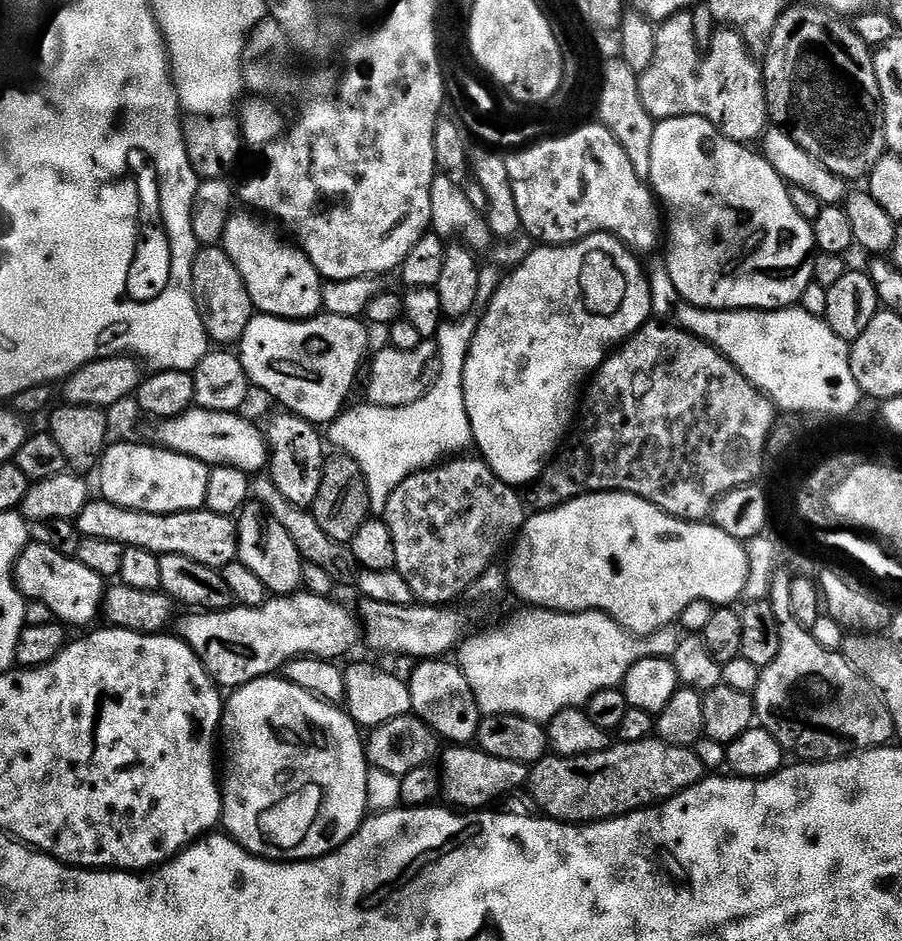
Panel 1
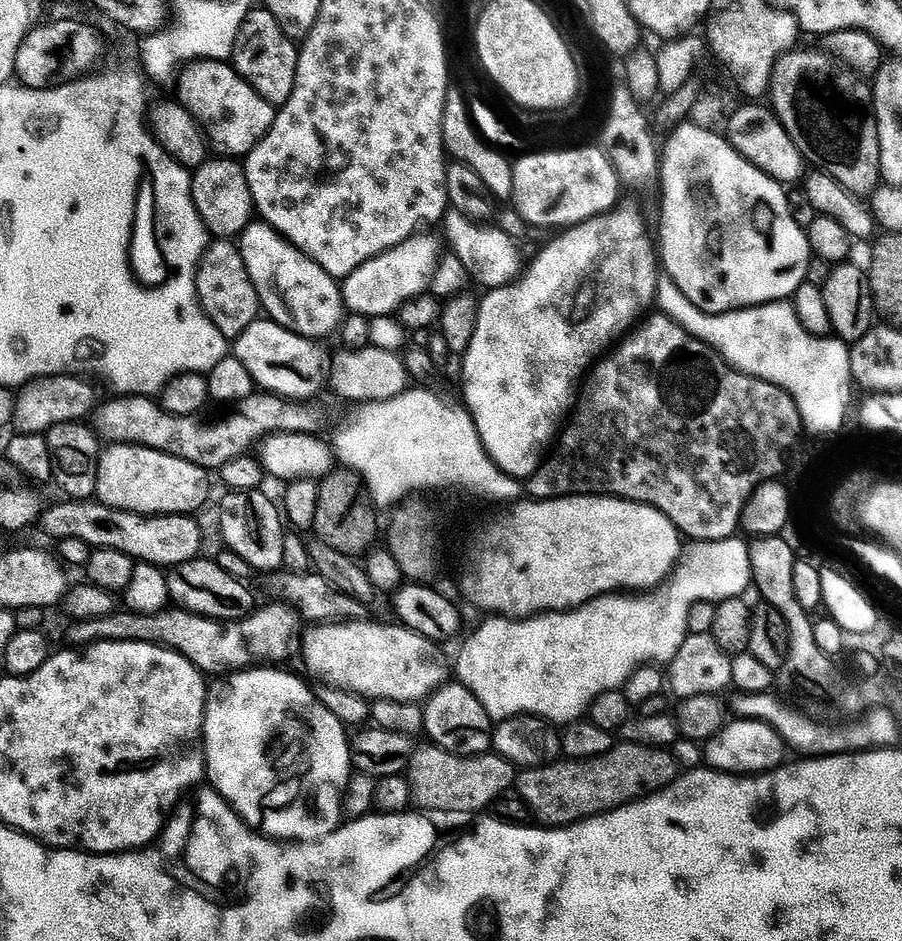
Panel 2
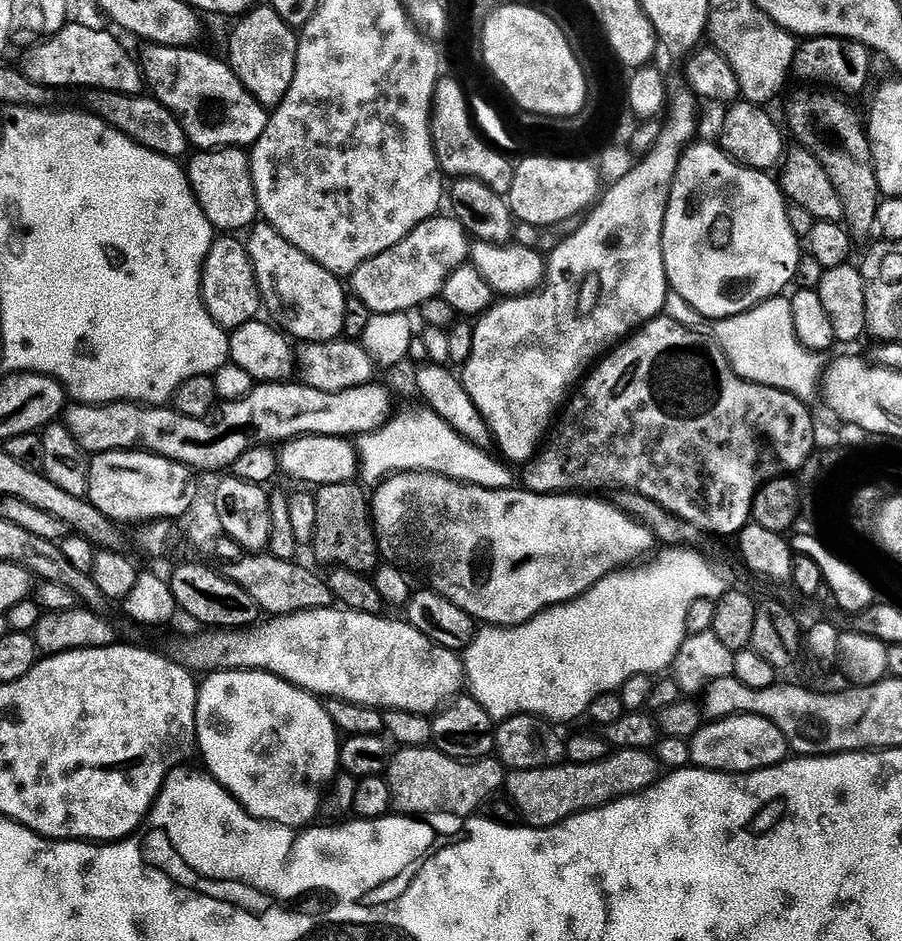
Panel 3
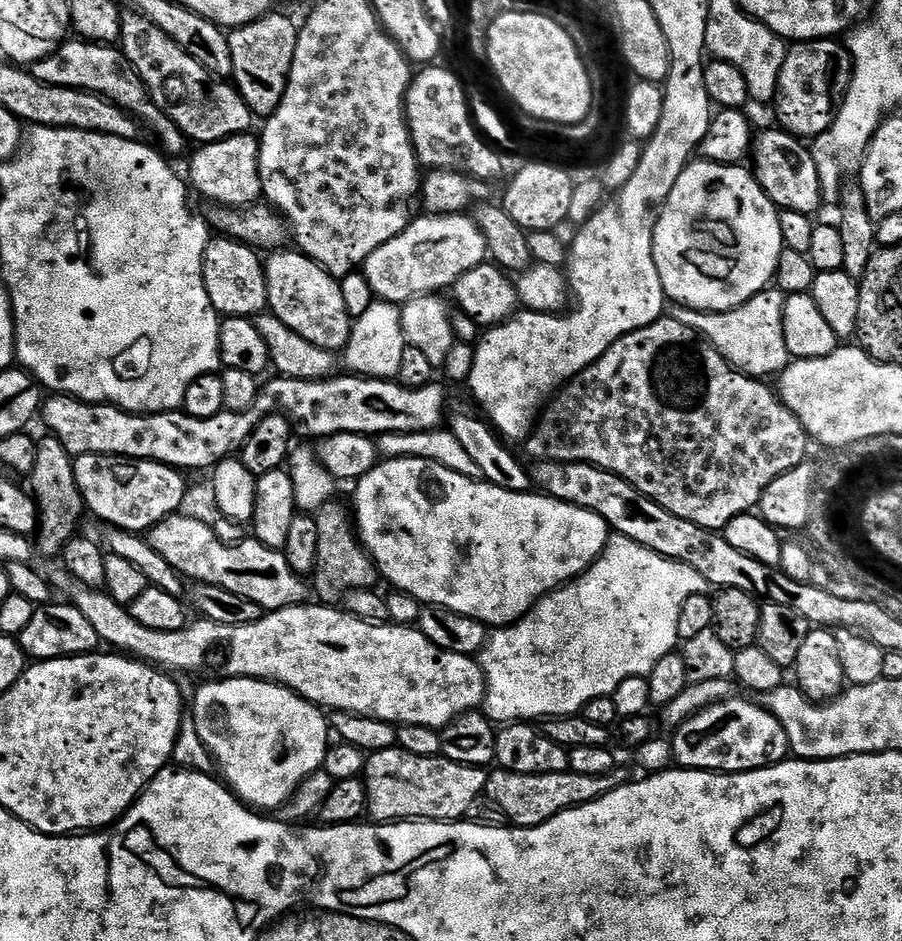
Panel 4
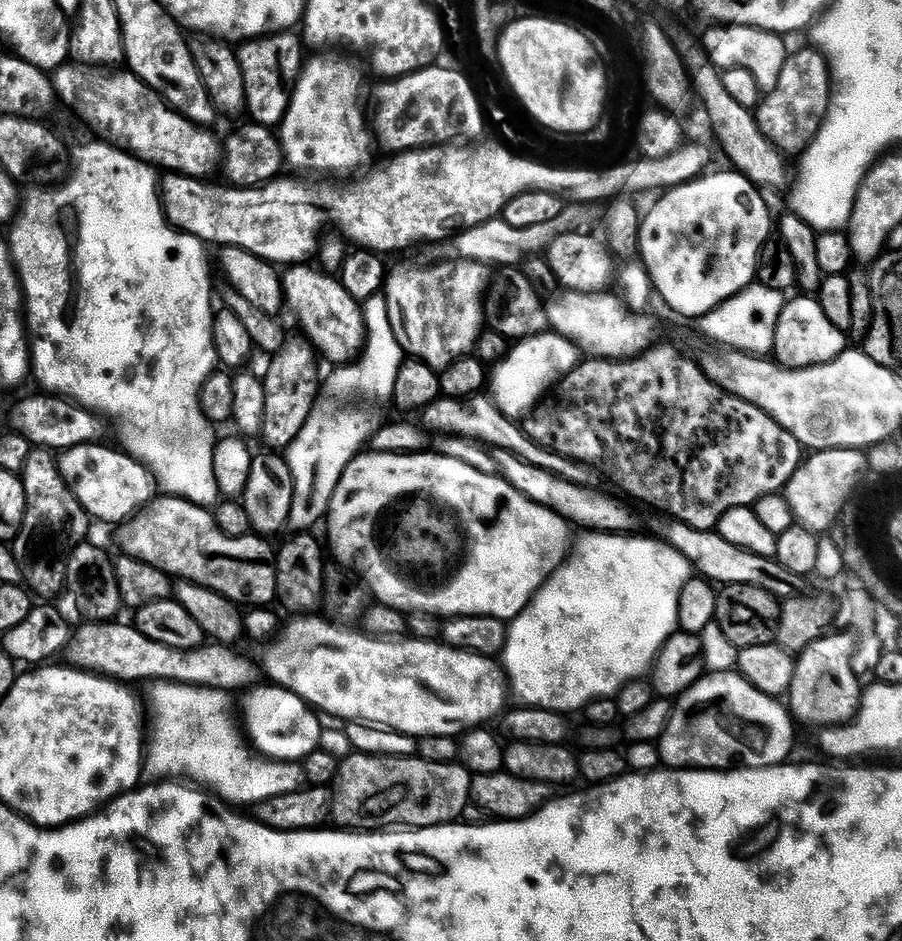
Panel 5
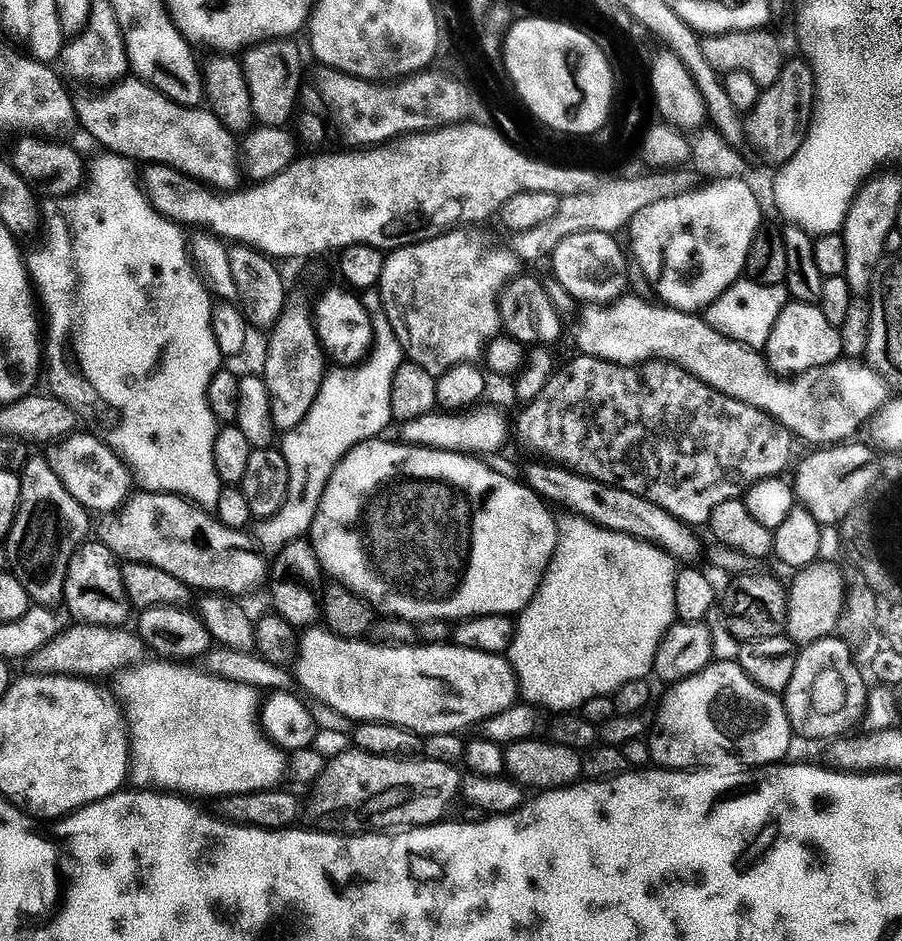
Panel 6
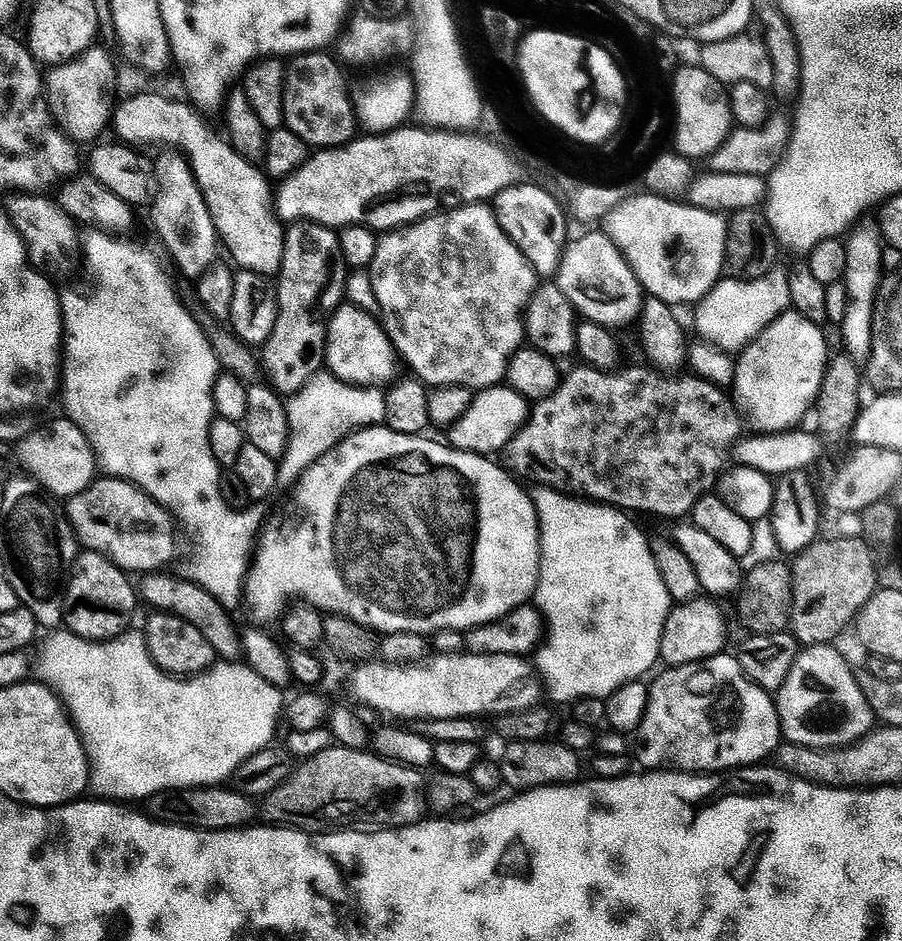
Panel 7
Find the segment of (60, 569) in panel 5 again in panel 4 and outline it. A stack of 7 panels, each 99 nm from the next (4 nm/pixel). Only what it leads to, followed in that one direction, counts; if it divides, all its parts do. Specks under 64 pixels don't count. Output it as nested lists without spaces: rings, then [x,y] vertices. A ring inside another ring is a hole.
[[[45,435],[45,440],[41,439],[37,443],[38,462],[34,462],[34,470],[30,477],[31,495],[34,497],[38,509],[38,527],[34,533],[34,548],[37,553],[44,556],[59,557],[67,546],[69,540],[77,535],[80,524],[80,515],[85,515],[86,509],[84,499],[80,497],[80,491],[76,485],[76,475],[74,474],[74,460],[68,455],[68,451],[62,446],[62,442],[56,436]]]

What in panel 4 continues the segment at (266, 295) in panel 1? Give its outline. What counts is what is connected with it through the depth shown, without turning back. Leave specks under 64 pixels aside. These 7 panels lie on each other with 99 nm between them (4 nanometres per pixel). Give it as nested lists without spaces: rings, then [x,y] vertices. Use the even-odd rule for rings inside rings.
[[[276,250],[267,257],[264,277],[268,283],[268,308],[294,334],[306,338],[319,348],[336,354],[348,347],[354,319],[343,301],[341,281],[330,275],[325,268],[314,263],[299,250]]]

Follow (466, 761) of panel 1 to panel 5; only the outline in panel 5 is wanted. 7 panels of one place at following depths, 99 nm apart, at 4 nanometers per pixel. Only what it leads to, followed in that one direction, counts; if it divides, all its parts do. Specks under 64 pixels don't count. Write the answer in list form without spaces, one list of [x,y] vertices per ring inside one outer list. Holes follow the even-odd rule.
[[[356,752],[352,756],[343,757],[340,760],[340,771],[336,774],[334,781],[334,791],[336,798],[332,803],[331,823],[340,830],[392,830],[397,826],[403,826],[405,829],[414,828],[434,828],[438,824],[454,824],[461,819],[460,816],[467,808],[470,808],[472,798],[472,777],[473,773],[469,772],[463,764],[453,762],[450,764],[435,764],[420,759],[419,755],[415,756],[373,756],[367,752]]]

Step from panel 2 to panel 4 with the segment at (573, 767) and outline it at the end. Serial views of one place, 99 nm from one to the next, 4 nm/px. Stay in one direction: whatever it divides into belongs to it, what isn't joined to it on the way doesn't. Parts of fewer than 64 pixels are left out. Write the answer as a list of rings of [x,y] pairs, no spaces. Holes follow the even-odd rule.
[[[499,766],[488,772],[484,796],[502,815],[509,825],[517,828],[537,828],[550,818],[562,814],[567,808],[577,808],[579,804],[594,802],[610,790],[629,783],[630,775],[624,766],[618,766],[606,776],[578,774],[574,771],[558,774],[518,774]]]

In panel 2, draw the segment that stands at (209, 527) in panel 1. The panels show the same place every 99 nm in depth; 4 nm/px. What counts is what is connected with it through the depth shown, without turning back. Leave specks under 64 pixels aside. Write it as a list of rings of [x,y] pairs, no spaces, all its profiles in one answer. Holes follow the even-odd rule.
[[[68,498],[65,504],[45,507],[42,529],[56,542],[66,538],[82,538],[95,550],[109,548],[143,564],[158,564],[168,570],[173,565],[190,562],[201,555],[204,532],[192,516],[143,516],[101,504],[96,498]]]

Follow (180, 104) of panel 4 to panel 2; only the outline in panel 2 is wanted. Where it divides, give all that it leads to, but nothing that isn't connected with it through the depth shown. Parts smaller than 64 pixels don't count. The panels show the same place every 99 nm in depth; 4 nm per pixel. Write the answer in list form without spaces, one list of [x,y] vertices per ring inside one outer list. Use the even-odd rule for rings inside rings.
[[[202,60],[190,64],[179,77],[179,103],[194,114],[210,133],[213,143],[229,158],[244,158],[262,142],[262,138],[274,126],[277,105],[266,102],[250,82],[236,73],[231,63],[221,60]]]

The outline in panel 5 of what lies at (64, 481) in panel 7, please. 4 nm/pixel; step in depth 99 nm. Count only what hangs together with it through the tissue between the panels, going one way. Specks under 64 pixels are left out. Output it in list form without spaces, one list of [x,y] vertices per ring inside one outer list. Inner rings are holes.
[[[100,442],[65,448],[59,453],[58,463],[64,481],[93,521],[123,525],[125,520],[131,520],[137,513],[143,512],[157,495],[158,481],[155,475],[147,464],[132,456],[115,452],[112,448],[103,448]]]

